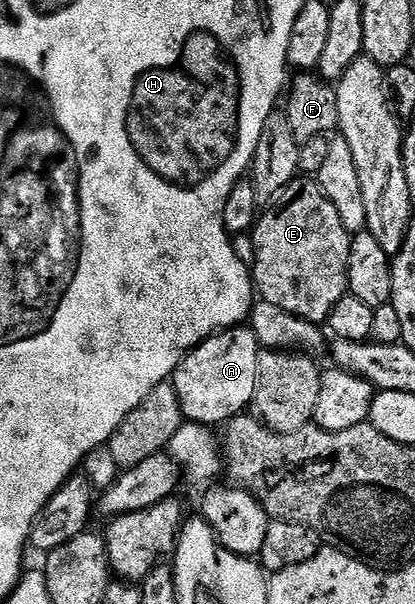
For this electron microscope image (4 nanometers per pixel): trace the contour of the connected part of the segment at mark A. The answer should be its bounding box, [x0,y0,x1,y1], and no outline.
[173,327,261,427]

